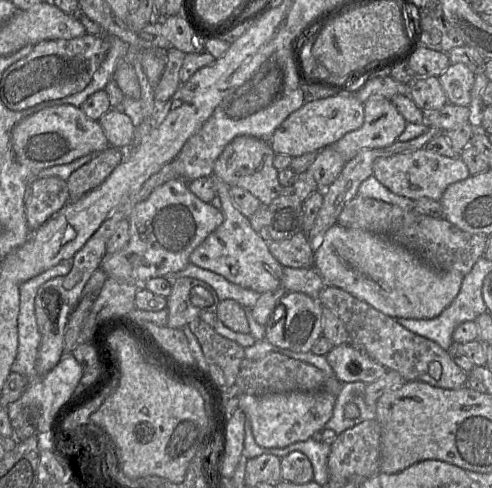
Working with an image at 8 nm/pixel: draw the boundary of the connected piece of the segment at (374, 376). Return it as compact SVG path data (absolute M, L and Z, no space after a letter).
M352 344L335 346L325 355L335 377L342 383L373 383L383 377L388 369Z

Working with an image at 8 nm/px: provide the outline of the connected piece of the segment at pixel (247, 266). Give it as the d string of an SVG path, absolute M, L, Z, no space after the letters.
M213 176L216 196L221 201L221 212L224 215L222 224L214 230L190 255L190 263L223 276L226 280L259 294L276 290L282 287L283 266L275 259L269 250L268 244L254 231L249 219L246 218L234 205L226 183Z

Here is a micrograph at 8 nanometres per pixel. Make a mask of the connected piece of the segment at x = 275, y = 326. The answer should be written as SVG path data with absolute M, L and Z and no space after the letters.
M287 292L281 297L265 324L264 339L274 346L292 352L310 352L322 336L322 305L317 299L300 292Z

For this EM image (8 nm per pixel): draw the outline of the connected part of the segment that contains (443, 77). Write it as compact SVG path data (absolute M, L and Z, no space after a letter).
M451 63L438 77L447 95L448 103L457 106L470 106L471 91L476 75L463 63Z

